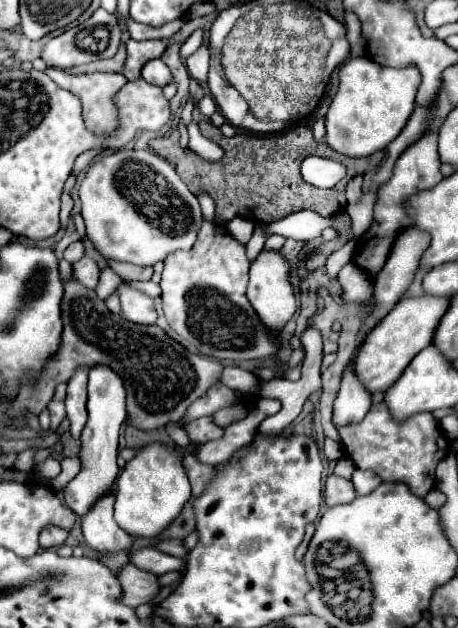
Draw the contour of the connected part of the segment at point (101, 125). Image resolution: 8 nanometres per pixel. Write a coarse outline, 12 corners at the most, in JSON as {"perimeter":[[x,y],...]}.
{"perimeter":[[118,72],[46,74],[80,96],[94,132],[114,130],[112,96],[128,82]]}

